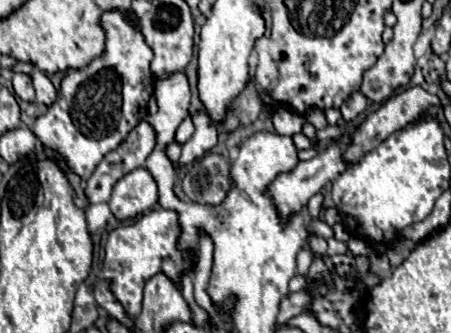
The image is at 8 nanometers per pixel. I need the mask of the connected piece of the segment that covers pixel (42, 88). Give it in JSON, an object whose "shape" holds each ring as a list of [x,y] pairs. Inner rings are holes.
{"shape":[[[34,69],[30,73],[30,77],[32,77],[34,89],[36,89],[36,101],[44,103],[44,105],[52,105],[58,99],[58,91],[54,89],[52,81],[48,79],[48,75],[42,73],[40,69]]]}

